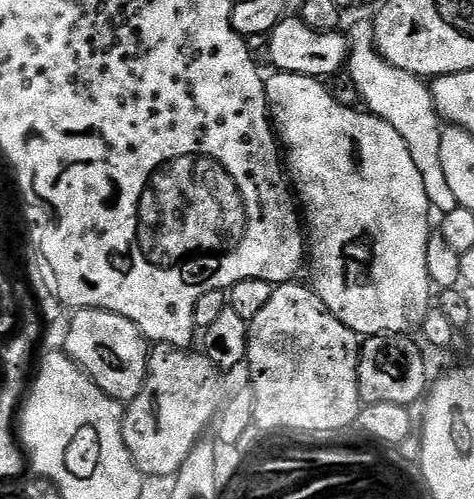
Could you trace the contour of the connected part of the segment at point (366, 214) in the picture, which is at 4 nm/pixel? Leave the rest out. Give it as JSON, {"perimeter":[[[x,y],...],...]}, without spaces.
{"perimeter":[[[271,72],[271,77],[265,78],[266,82],[266,104],[270,111],[270,119],[274,126],[275,134],[280,142],[281,148],[284,150],[284,165],[288,170],[289,180],[292,182],[293,192],[296,194],[297,204],[300,206],[301,216],[304,218],[304,229],[308,234],[308,269],[314,272],[314,281],[312,280],[312,288],[318,297],[324,303],[324,307],[328,307],[328,311],[332,311],[332,315],[336,315],[336,319],[340,319],[340,323],[344,323],[354,333],[361,335],[363,338],[376,337],[379,335],[406,335],[411,331],[417,330],[421,326],[422,321],[426,318],[427,313],[432,308],[432,286],[430,276],[428,275],[428,239],[432,232],[430,226],[430,213],[432,214],[432,206],[428,199],[428,191],[424,191],[424,179],[420,179],[420,170],[416,168],[416,163],[412,163],[412,155],[408,151],[408,147],[404,143],[404,139],[400,139],[400,135],[392,127],[388,127],[388,123],[384,123],[379,117],[375,117],[369,111],[361,111],[357,113],[354,109],[349,109],[346,105],[341,105],[340,102],[334,101],[334,97],[325,89],[323,82],[317,77],[305,77],[304,75],[296,75],[295,73],[279,73]]]}

